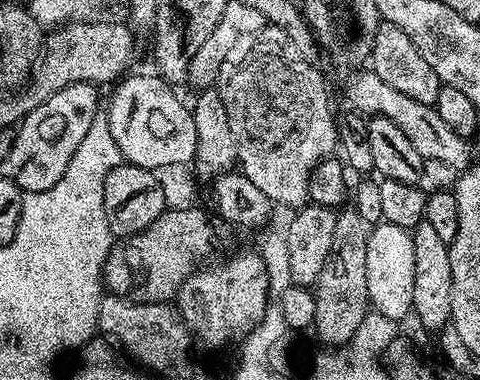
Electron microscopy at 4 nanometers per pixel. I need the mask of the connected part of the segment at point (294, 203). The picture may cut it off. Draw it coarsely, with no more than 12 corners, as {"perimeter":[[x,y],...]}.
{"perimeter":[[264,26],[221,65],[243,175],[308,202],[337,147],[322,73]]}

